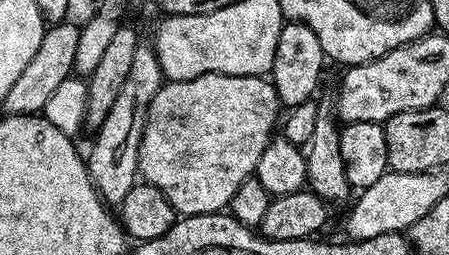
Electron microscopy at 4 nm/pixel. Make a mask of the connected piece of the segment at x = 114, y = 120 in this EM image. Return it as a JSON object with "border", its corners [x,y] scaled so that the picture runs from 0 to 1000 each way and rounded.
{"border":[[[314,169],[307,200],[298,200],[298,235],[290,278],[281,290],[281,310],[272,325],[269,349],[263,353],[263,388],[254,388],[254,408],[245,416],[245,451],[236,451],[227,498],[212,510],[207,537],[214,541],[205,553],[205,588],[192,600],[192,643],[205,725],[214,737],[214,753],[220,757],[223,784],[243,812],[265,812],[272,780],[281,780],[281,761],[290,753],[290,733],[307,722],[307,682],[312,675],[307,592],[312,588],[316,529],[325,498],[330,424],[343,388],[343,373],[352,373],[356,337],[367,329],[367,318],[365,282],[347,227],[345,173]]]}

